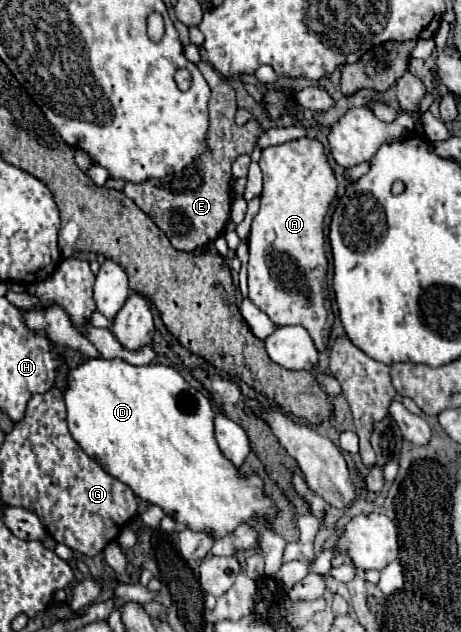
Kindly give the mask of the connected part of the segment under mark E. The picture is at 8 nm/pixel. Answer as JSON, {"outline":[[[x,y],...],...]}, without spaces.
{"outline":[[[199,62],[197,68],[211,88],[209,130],[205,136],[207,150],[173,176],[165,176],[161,180],[153,178],[143,184],[127,182],[123,188],[125,196],[131,198],[167,234],[173,246],[185,252],[209,244],[223,232],[231,210],[231,164],[237,156],[251,154],[255,148],[255,120],[245,126],[235,124],[235,90],[209,62]]]}

